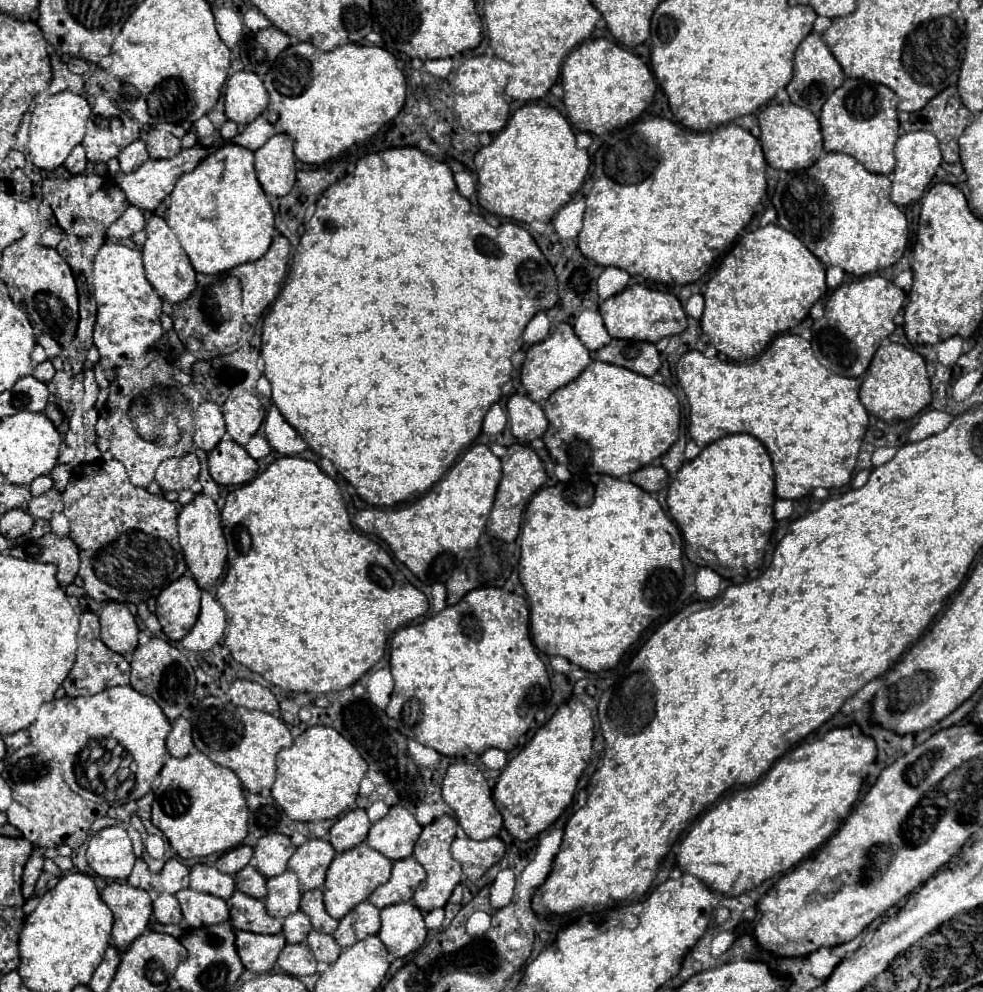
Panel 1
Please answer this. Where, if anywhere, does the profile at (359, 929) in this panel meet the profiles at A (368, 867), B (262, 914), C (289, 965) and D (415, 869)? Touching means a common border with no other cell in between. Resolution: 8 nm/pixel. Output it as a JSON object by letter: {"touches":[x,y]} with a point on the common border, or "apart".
{"A":{"touches":[352,908]},"B":"apart","C":"apart","D":{"touches":[374,904]}}

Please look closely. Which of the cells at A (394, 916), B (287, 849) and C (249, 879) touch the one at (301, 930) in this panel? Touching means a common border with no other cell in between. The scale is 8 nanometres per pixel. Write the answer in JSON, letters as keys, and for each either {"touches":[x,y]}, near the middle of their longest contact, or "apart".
{"A":"apart","B":"apart","C":"apart"}

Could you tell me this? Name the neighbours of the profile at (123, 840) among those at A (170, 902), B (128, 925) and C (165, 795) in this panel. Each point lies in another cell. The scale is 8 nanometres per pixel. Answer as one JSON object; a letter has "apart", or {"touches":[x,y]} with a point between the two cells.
{"A":"apart","B":{"touches":[117,879]},"C":"apart"}

